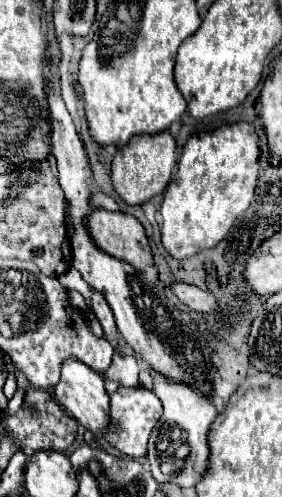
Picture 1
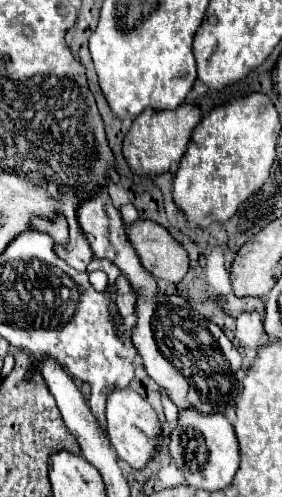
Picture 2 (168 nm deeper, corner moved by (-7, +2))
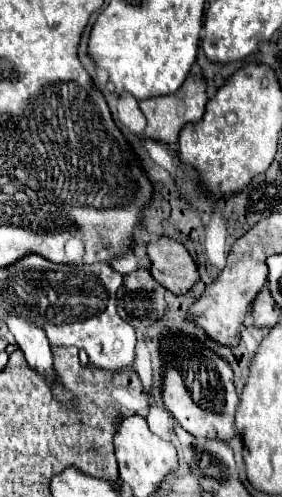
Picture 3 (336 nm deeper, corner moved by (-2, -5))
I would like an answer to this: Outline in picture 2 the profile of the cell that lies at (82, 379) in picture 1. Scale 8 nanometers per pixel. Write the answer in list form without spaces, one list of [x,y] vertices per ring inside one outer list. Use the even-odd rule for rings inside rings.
[[[115,388],[107,394],[105,416],[107,416],[107,436],[117,456],[123,458],[135,470],[143,468],[149,462],[155,448],[161,444],[161,438],[159,438],[161,424],[157,420],[155,410],[137,392],[129,388]]]

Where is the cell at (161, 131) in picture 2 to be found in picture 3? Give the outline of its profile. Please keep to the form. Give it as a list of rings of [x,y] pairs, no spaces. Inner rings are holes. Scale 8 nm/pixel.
[[[190,73],[186,77],[186,83],[182,85],[182,91],[178,91],[178,95],[162,95],[162,99],[146,99],[146,101],[140,103],[140,109],[142,109],[142,113],[146,115],[146,121],[148,121],[144,137],[166,141],[166,143],[176,143],[178,133],[186,123],[202,119],[206,101],[208,101],[208,95],[206,95],[206,79],[204,79],[204,75],[202,73],[192,75]]]

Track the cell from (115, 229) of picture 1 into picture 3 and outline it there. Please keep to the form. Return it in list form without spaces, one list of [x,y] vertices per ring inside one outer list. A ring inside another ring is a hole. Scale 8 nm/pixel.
[[[162,237],[156,243],[148,243],[148,257],[152,261],[150,273],[154,279],[174,295],[188,293],[200,279],[198,265],[184,245],[176,243],[174,239]]]

